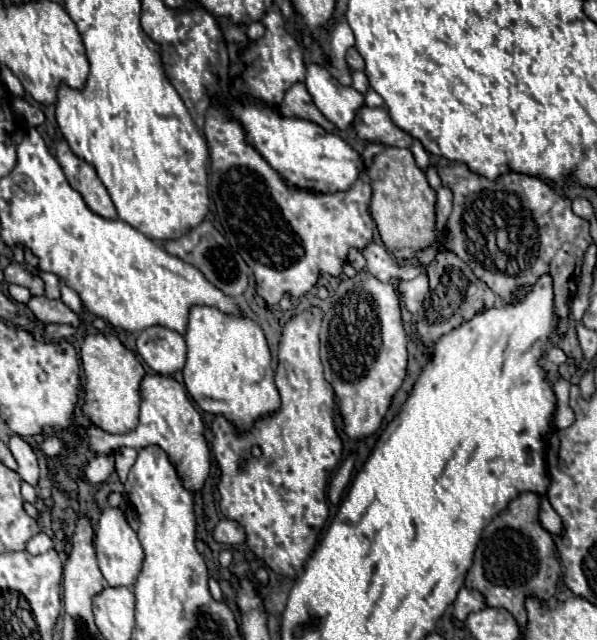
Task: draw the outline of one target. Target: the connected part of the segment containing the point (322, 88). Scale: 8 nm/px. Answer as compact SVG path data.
M307 64L305 86L319 110L339 128L351 126L355 110L363 106L363 96L355 88L341 86L327 68L319 64Z

